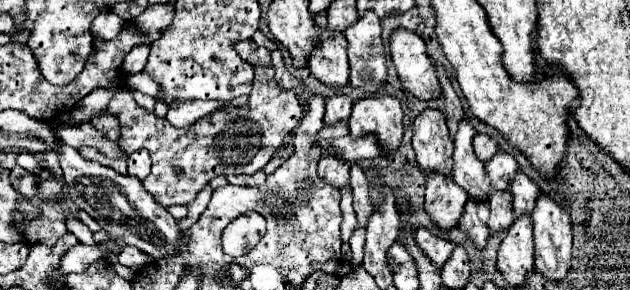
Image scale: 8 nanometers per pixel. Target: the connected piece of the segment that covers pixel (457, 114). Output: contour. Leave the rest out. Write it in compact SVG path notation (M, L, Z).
M437 66L437 76L439 76L439 82L443 86L443 98L445 98L445 106L447 106L447 128L449 128L449 134L451 138L457 134L457 124L465 118L465 112L463 112L463 106L461 106L461 100L457 96L457 92L453 90L449 78L445 76L445 68L443 66Z

